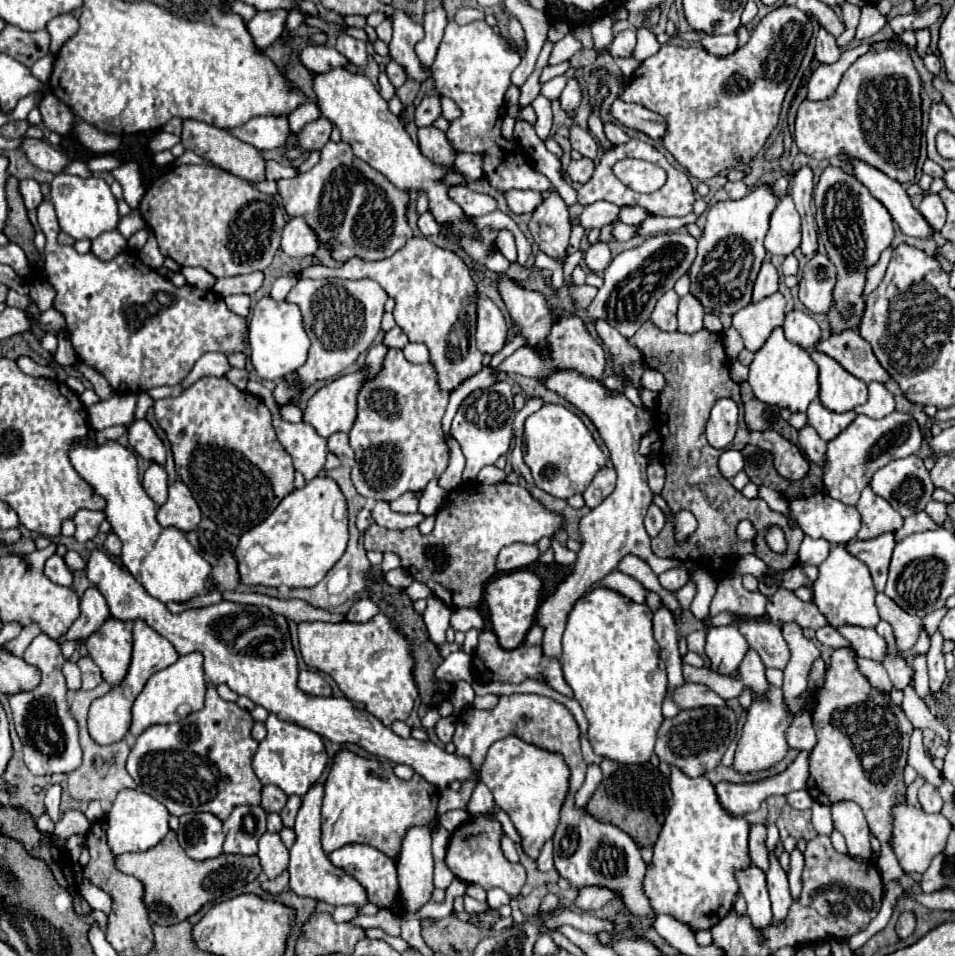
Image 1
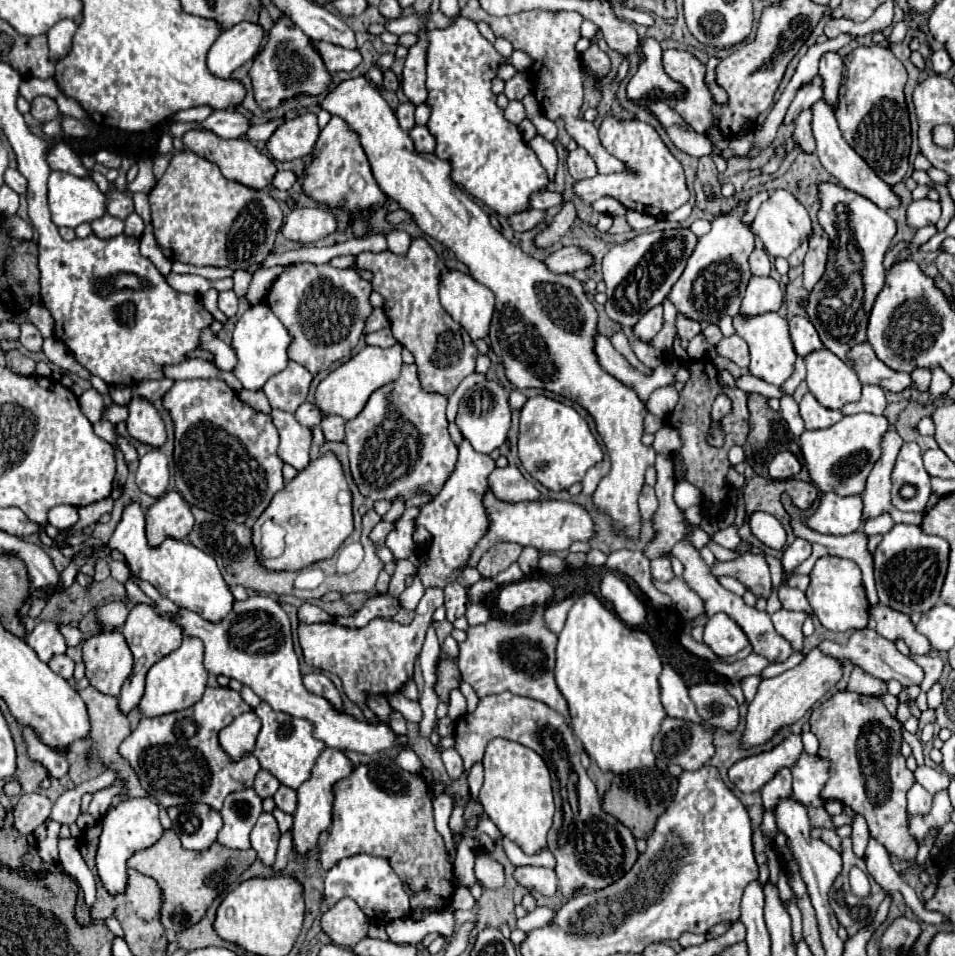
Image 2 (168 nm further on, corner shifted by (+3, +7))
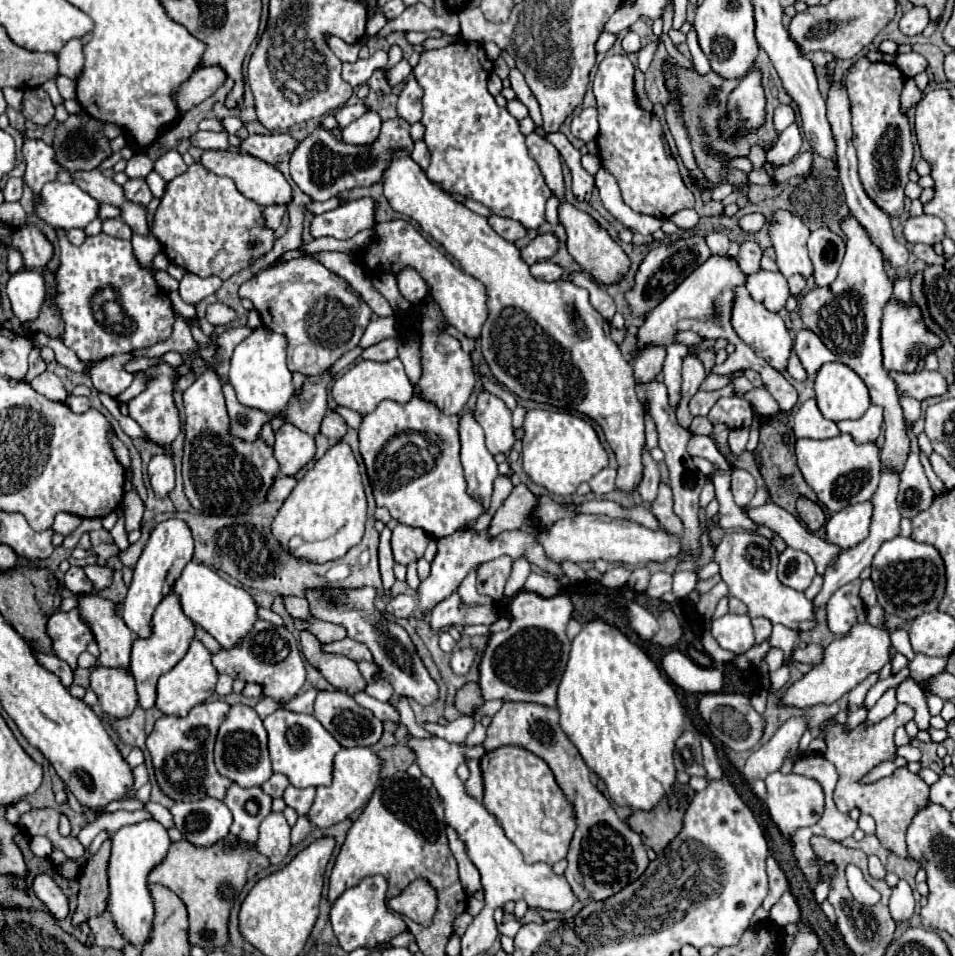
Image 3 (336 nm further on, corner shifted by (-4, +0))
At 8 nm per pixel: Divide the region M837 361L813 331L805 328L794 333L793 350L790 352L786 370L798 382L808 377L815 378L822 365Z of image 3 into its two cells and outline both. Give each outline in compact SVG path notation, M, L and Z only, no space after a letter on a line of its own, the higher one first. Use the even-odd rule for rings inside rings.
M808 328L794 333L793 351L800 358L807 376L812 378L815 378L822 365L837 361L835 353Z
M795 351L790 352L790 358L788 359L786 370L790 375L798 382L804 382L807 378L806 370L802 366L802 362Z

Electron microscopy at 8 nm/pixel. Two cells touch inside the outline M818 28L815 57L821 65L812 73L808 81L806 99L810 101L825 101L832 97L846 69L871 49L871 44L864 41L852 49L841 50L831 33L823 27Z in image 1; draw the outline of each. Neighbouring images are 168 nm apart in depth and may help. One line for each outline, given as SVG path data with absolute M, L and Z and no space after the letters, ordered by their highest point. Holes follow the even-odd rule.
M818 27L819 32L816 33L816 54L818 63L822 65L832 65L841 59L843 50L836 45L836 38L828 33L823 27Z
M864 41L857 47L843 50L841 59L832 65L819 65L812 73L806 91L806 99L810 101L825 101L836 92L839 87L842 75L846 72L853 61L865 55L871 49L871 44Z

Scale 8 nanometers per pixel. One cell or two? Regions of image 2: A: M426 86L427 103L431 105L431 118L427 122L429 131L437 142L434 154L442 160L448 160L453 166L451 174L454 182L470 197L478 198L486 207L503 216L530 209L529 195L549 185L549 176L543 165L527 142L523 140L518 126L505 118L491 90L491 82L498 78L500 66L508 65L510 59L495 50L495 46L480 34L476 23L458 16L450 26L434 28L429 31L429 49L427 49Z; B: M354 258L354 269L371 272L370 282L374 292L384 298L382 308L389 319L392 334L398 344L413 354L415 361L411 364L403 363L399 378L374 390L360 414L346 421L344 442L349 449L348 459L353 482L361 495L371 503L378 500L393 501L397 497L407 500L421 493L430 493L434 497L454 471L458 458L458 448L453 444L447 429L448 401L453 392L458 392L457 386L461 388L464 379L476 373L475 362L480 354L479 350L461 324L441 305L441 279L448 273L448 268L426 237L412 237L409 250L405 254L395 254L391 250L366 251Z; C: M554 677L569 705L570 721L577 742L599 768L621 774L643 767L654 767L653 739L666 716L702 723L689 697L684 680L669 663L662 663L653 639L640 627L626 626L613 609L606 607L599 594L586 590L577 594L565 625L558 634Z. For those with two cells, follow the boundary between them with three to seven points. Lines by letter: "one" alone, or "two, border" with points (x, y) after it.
A: one
B: two, border (413, 363), (416, 365), (420, 385), (427, 391), (435, 391), (444, 394), (448, 398)
C: two, border (662, 663), (657, 680), (659, 699), (667, 715)

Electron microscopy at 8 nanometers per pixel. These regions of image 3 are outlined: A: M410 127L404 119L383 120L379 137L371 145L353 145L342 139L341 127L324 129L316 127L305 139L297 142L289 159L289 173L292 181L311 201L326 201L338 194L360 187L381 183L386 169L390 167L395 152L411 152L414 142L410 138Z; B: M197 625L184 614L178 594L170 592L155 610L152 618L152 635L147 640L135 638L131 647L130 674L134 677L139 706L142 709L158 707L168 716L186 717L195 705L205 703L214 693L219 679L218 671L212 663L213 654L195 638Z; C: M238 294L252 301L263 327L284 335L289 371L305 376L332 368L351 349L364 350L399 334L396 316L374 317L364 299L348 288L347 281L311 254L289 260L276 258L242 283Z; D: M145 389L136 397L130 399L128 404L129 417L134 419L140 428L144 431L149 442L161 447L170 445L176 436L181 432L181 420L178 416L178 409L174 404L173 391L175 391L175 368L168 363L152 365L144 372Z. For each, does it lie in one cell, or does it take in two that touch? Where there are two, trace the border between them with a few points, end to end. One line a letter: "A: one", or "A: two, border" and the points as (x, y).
A: one
B: two, border (195, 638), (189, 644), (185, 654), (157, 680), (155, 705)
C: two, border (373, 316), (359, 338), (357, 347)
D: one

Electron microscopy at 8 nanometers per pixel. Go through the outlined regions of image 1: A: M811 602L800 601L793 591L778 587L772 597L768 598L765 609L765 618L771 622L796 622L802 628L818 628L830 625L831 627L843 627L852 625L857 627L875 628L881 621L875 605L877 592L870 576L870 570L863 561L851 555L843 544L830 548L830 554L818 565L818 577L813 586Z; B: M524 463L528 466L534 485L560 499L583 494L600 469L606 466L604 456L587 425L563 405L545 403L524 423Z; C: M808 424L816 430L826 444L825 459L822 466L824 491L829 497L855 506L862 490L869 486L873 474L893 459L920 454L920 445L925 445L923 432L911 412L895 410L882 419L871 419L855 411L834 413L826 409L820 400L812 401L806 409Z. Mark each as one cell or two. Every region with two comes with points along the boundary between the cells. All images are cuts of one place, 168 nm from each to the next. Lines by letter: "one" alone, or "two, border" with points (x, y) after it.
A: two, border (810, 602), (820, 613), (829, 624)
B: one
C: two, border (857, 414), (836, 436), (827, 442)

